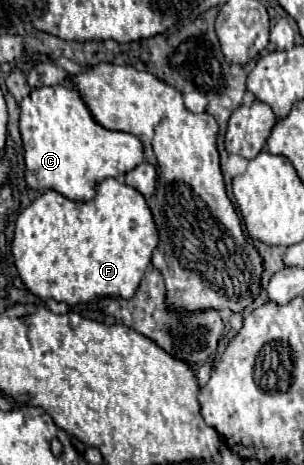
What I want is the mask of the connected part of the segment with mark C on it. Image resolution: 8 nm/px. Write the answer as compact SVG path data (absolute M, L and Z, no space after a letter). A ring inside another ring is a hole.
M54 85L34 89L25 97L20 107L20 133L26 161L26 183L32 189L46 191L54 189L72 201L88 201L96 193L96 185L100 185L108 177L120 177L132 171L136 165L144 161L144 147L138 137L132 133L110 131L104 129L90 113L82 95L74 87Z

